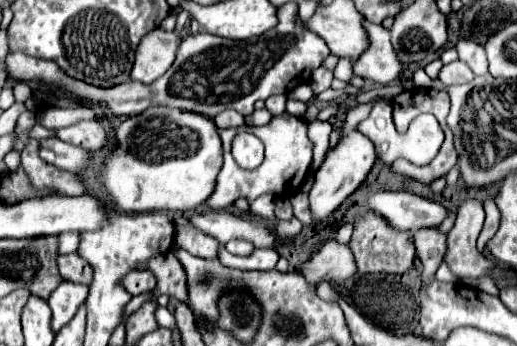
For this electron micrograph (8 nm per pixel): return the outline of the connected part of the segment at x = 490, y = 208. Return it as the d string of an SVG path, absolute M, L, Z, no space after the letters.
M493 197L485 199L485 215L487 215L487 217L485 217L485 225L483 225L483 231L481 231L479 239L477 239L477 249L479 249L479 251L485 249L485 243L487 243L487 241L497 233L497 229L499 229L499 209L497 209Z

